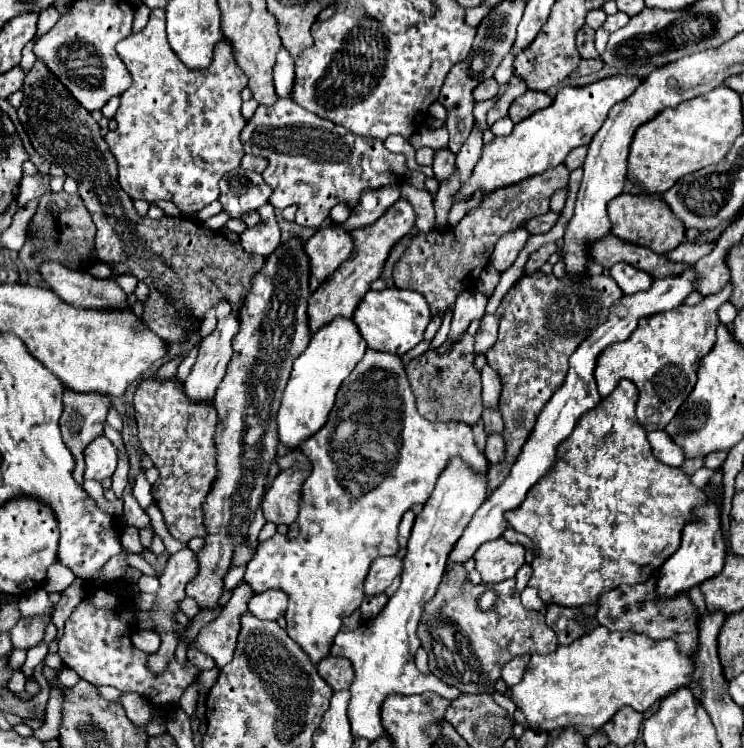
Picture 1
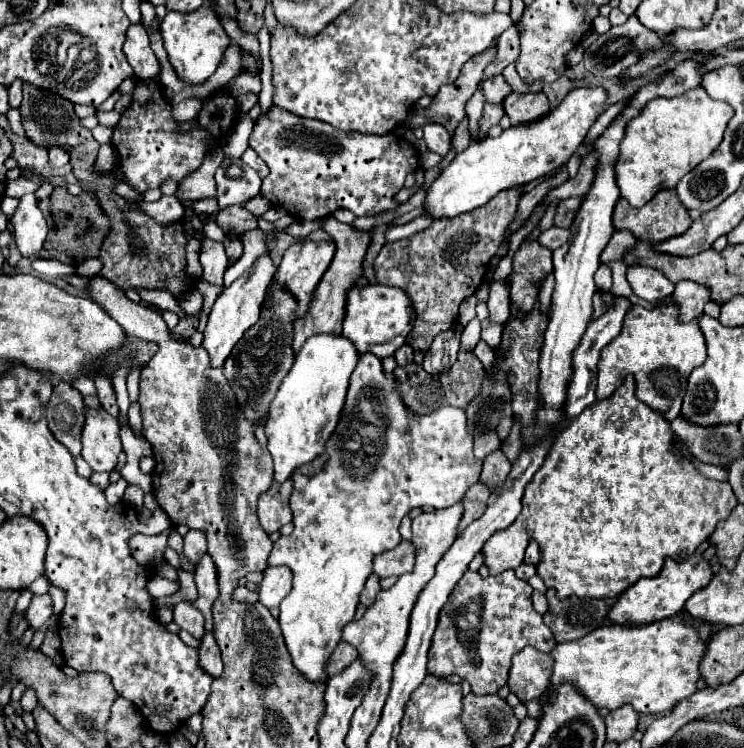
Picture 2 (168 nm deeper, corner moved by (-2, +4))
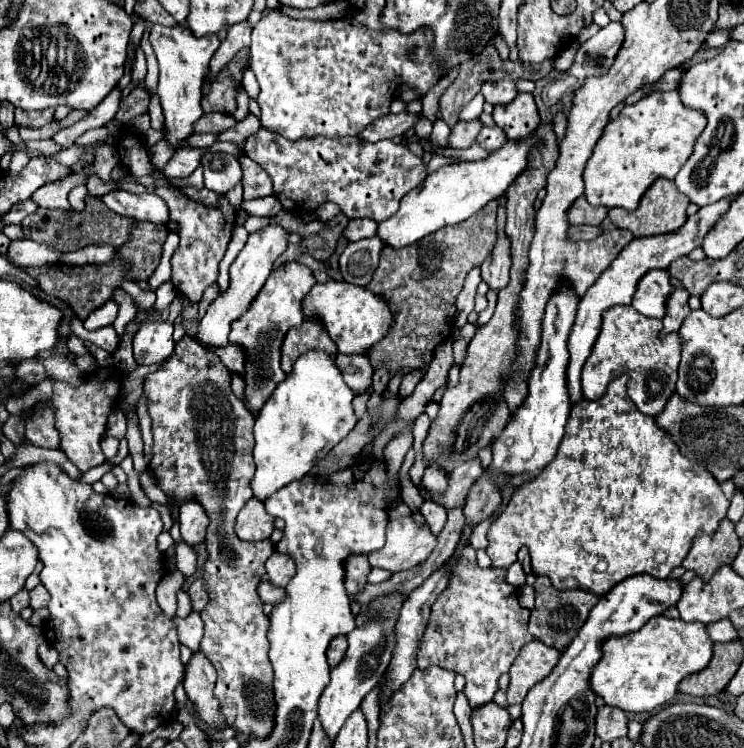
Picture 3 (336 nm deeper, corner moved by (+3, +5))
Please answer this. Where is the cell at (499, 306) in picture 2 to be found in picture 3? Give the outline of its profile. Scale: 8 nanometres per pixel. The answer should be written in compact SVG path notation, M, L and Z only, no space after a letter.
M499 231L491 257L481 263L481 277L491 289L503 289L509 283L509 271L511 271L511 245L505 231Z

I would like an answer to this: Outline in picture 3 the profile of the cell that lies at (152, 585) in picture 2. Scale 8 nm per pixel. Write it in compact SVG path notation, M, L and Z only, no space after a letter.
M179 591L177 593L177 599L179 599L179 607L177 607L177 617L187 617L193 609L191 609L191 601L189 601L189 595L185 591Z

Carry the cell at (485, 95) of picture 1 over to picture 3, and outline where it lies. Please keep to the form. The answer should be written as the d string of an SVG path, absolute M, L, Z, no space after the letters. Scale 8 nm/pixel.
M503 79L503 81L487 81L481 89L483 97L487 103L491 105L507 105L515 99L515 95L519 93L517 91L517 85L515 81L509 81L509 79Z

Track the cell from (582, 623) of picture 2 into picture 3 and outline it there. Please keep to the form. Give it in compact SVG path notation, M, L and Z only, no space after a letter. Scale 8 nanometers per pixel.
M545 575L537 577L533 587L535 587L535 609L531 611L531 619L529 619L529 633L541 643L563 651L573 641L577 631L583 627L591 607L599 601L599 597L583 589L573 589L573 591L553 589L549 577Z

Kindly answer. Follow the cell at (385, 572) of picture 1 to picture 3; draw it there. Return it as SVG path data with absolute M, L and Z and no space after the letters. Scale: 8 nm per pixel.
M413 515L389 519L387 543L383 549L369 553L369 563L371 567L381 567L391 573L413 569L429 557L435 545L437 537L429 527L415 521Z

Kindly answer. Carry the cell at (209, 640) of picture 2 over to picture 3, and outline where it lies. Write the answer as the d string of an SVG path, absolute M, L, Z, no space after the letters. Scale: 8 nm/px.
M203 653L193 655L187 665L187 675L183 681L187 697L195 705L197 717L207 727L211 727L215 731L223 731L223 729L227 729L227 723L221 713L219 701L213 695L215 679L217 679L215 667L209 661L205 661L205 655Z

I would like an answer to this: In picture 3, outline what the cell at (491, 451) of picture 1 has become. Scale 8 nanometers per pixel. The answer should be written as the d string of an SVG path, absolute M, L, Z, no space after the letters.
M483 473L483 477L471 487L467 503L465 503L465 519L467 525L479 525L481 521L489 519L501 505L501 493L493 485L493 479L489 473Z

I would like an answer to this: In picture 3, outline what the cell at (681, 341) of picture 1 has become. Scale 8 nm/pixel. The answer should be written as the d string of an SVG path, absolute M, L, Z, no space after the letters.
M609 307L603 315L603 329L595 341L593 353L589 355L583 377L581 391L585 399L599 399L609 381L623 373L629 375L629 397L637 405L637 409L645 415L657 415L663 411L667 399L675 391L677 383L677 367L681 359L681 339L677 333L669 333L665 337L659 335L663 323L657 319L649 319L637 313L633 307Z

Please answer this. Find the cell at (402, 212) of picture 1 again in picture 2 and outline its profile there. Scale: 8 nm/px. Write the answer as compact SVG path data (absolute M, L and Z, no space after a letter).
M326 218L324 222L324 230L334 238L336 242L336 256L330 264L330 268L324 272L318 288L314 290L314 298L310 302L310 310L294 322L294 352L298 352L302 348L302 344L318 332L342 332L342 322L346 316L346 292L354 286L354 282L362 276L362 262L366 256L366 250L370 246L370 232L358 230L354 226L342 224L336 218Z

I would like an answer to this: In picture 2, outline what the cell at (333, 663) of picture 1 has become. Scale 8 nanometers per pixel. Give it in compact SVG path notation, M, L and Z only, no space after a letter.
M340 642L336 646L336 650L332 652L330 660L326 662L326 674L328 678L332 678L332 674L340 674L342 670L346 670L346 666L350 666L350 662L354 662L358 658L358 652L354 646Z

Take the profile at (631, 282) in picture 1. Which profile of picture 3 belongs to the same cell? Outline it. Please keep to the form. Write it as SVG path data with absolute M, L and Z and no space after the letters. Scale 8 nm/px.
M659 269L649 271L639 281L631 307L645 317L663 319L665 303L671 295L671 289L673 287L669 285L669 273L667 271L659 271Z

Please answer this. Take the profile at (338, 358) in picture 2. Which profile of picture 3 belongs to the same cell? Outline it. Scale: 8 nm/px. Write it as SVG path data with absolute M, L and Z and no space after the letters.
M323 351L301 355L291 375L277 385L255 421L255 475L251 481L253 497L265 501L277 489L303 479L347 433L357 425L351 407L353 391L345 385L335 357Z

